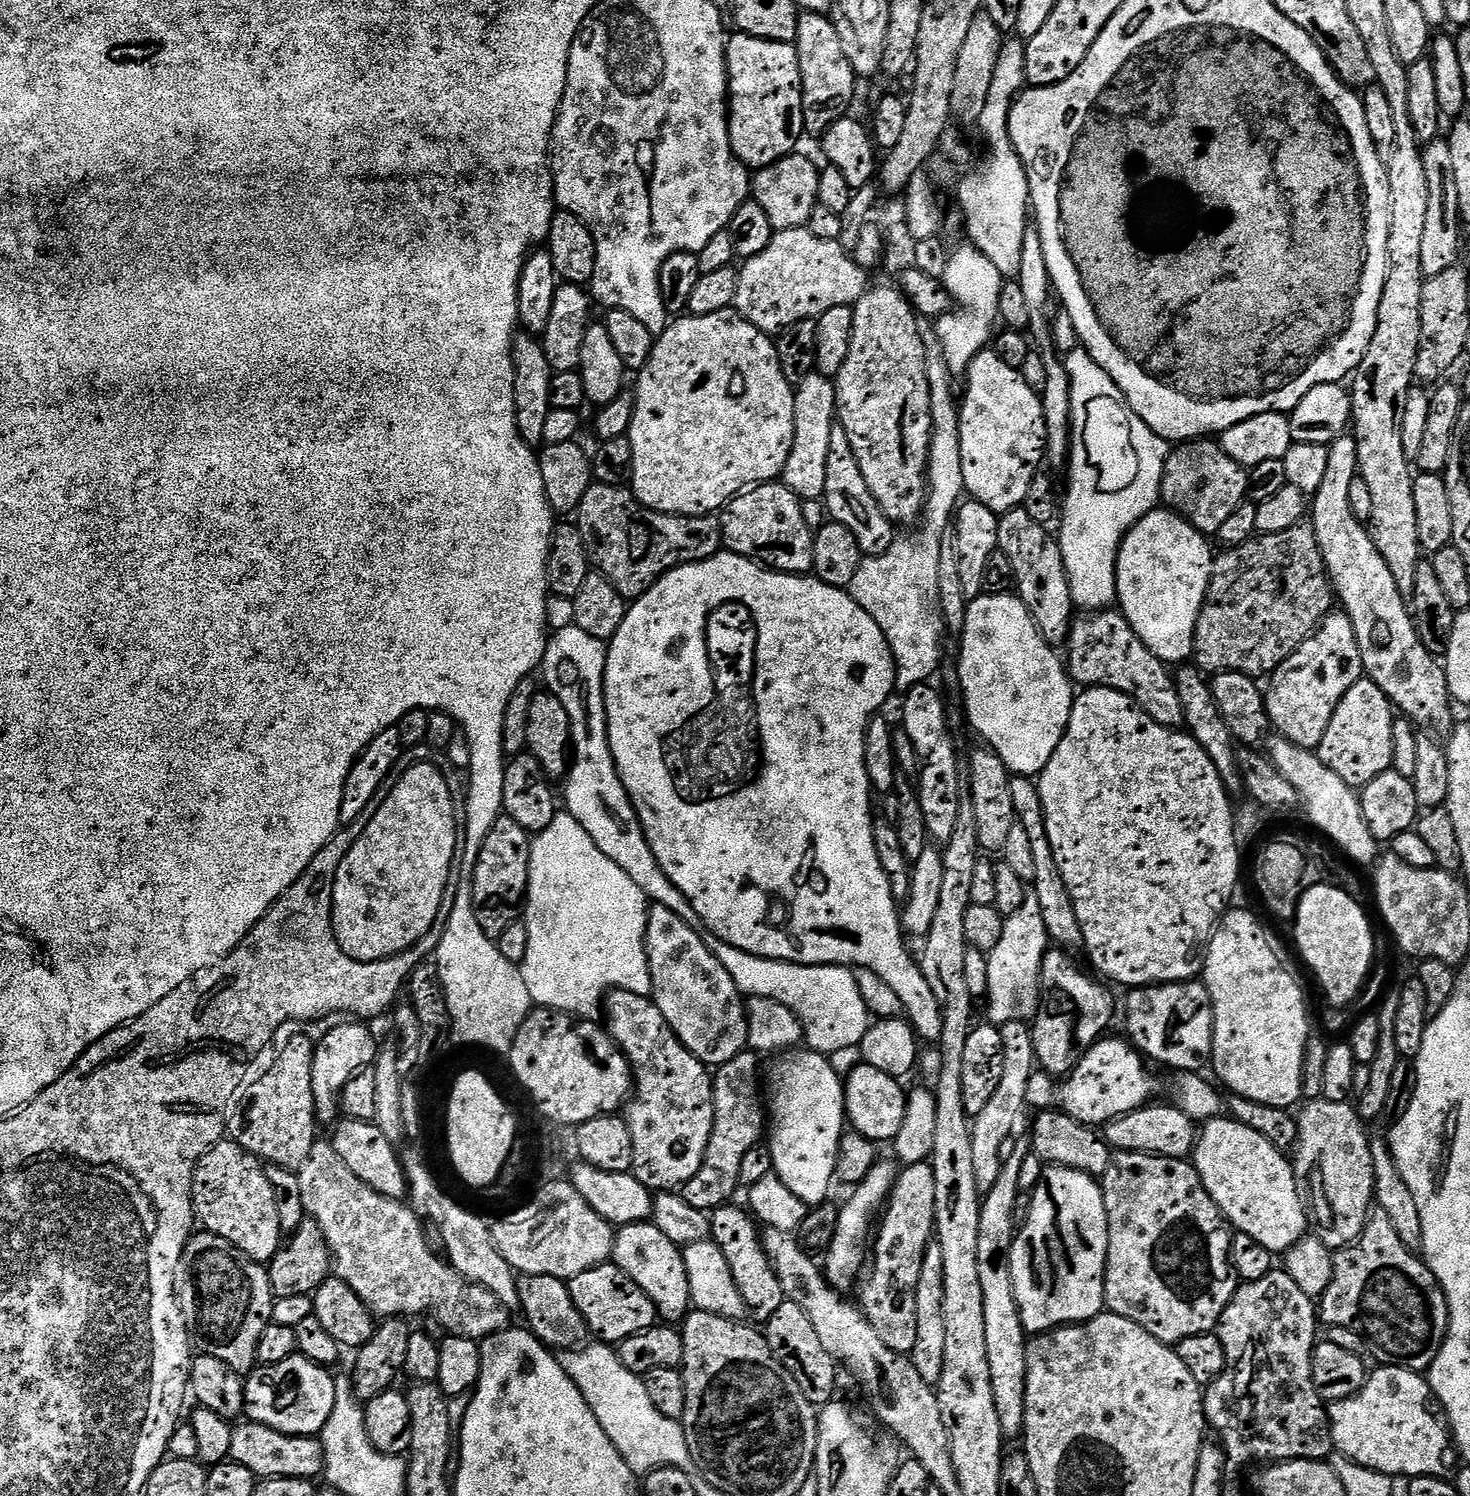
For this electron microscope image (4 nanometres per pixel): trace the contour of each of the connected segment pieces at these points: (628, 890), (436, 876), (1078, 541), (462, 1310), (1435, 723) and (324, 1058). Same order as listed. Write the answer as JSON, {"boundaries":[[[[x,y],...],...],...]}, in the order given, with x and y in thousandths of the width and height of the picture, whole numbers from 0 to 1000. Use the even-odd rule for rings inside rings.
{"boundaries":[[[[379,542],[377,549],[374,549],[371,555],[364,557],[362,561],[359,598],[355,607],[361,632],[358,632],[358,640],[353,648],[363,672],[378,674],[379,676],[386,676],[393,680],[405,680],[409,678],[412,665],[418,661],[441,665],[444,657],[438,634],[441,606],[442,602],[434,590],[431,590],[420,576],[415,576],[415,574],[404,566],[404,560],[396,555],[387,543]]],[[[282,510],[280,513],[276,515],[273,520],[271,521],[271,524],[268,528],[266,528],[265,533],[258,539],[257,544],[254,544],[254,547],[252,547],[252,551],[246,556],[246,560],[244,560],[244,563],[241,563],[241,566],[238,566],[238,571],[235,571],[235,574],[233,574],[233,579],[230,579],[230,584],[227,587],[227,600],[226,601],[226,621],[230,632],[233,632],[233,635],[235,638],[238,638],[238,640],[241,640],[244,643],[257,643],[258,642],[273,638],[282,633],[294,621],[295,616],[300,614],[301,608],[303,606],[303,600],[306,596],[306,589],[309,586],[309,576],[311,572],[311,535],[305,531],[301,521],[297,518],[297,515],[290,513],[288,510]]],[[[729,237],[725,244],[729,256],[729,322],[727,330],[722,332],[720,360],[730,404],[744,410],[756,407],[760,403],[759,374],[762,364],[767,356],[790,336],[789,326],[796,297],[774,279],[762,259],[744,239]]],[[[215,763],[211,769],[211,773],[208,774],[207,778],[204,780],[203,785],[205,790],[205,806],[207,811],[212,815],[216,817],[219,825],[223,831],[223,835],[226,837],[226,844],[228,852],[251,875],[259,881],[280,881],[286,880],[288,877],[294,876],[299,882],[299,885],[307,892],[319,893],[324,897],[331,893],[335,893],[341,890],[342,888],[346,887],[346,875],[332,861],[327,858],[321,858],[317,860],[317,856],[304,842],[298,840],[294,838],[291,829],[288,827],[288,821],[286,816],[277,807],[277,804],[271,802],[266,802],[260,798],[257,798],[227,769],[224,763]]],[[[913,291],[903,299],[904,309],[903,309],[899,324],[891,334],[891,350],[897,360],[903,387],[911,403],[912,401],[914,403],[912,404],[914,408],[916,409],[921,418],[921,424],[924,426],[924,434],[927,434],[928,452],[934,455],[940,461],[940,464],[943,464],[948,471],[959,481],[966,485],[969,484],[971,486],[969,487],[984,490],[989,484],[989,481],[988,481],[989,469],[988,465],[985,463],[982,445],[974,438],[973,434],[970,434],[970,432],[966,428],[966,425],[963,423],[963,416],[961,415],[959,402],[951,394],[951,389],[948,389],[948,384],[946,384],[946,378],[943,378],[943,373],[937,370],[937,365],[935,365],[933,355],[922,346],[920,340],[918,325],[924,320],[925,311],[922,291]]],[[[235,681],[235,684],[229,684],[214,699],[213,705],[213,737],[215,737],[215,748],[218,752],[228,752],[232,743],[232,733],[236,724],[246,715],[255,712],[257,699],[253,693],[251,685],[241,681]]]]}

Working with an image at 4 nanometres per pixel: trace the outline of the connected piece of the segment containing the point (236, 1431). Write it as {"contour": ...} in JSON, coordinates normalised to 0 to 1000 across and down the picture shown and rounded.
{"contour":[[[163,951],[159,954],[156,961],[156,976],[167,980],[176,988],[203,988],[212,989],[221,983],[221,975],[218,963],[214,960],[198,960],[192,959],[184,953]]]}

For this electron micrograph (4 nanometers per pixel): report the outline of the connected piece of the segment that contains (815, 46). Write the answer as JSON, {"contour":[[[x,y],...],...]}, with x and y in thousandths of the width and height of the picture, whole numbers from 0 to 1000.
{"contour":[[[548,7],[545,9],[543,15],[543,23],[540,29],[544,39],[544,47],[546,52],[547,84],[550,90],[552,89],[559,91],[567,81],[573,80],[578,76],[576,74],[579,71],[582,61],[582,50],[584,48],[583,46],[578,44],[578,40],[576,38],[573,28],[570,25],[570,21],[568,20],[565,13],[560,9]]]}

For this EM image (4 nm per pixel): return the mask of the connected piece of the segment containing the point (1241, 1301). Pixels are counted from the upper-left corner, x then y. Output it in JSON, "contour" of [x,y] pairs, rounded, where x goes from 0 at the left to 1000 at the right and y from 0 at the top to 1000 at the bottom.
{"contour":[[[867,849],[858,856],[850,856],[844,858],[838,866],[838,869],[834,873],[829,886],[829,892],[833,903],[833,915],[826,924],[821,926],[819,931],[819,949],[821,954],[824,957],[825,955],[830,959],[829,965],[833,969],[836,982],[846,981],[848,979],[853,978],[854,973],[858,973],[860,977],[873,977],[875,976],[901,976],[907,973],[907,966],[903,951],[903,941],[901,936],[899,936],[893,920],[893,904],[897,898],[895,885],[897,886],[897,874],[893,867],[886,865],[886,862],[883,862],[880,854],[878,854],[878,852],[875,850]]]}

